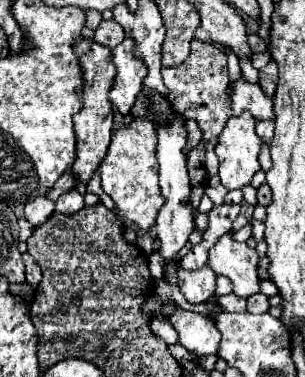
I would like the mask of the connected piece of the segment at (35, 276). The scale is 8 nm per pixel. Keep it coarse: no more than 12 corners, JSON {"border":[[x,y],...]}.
{"border":[[28,252],[22,254],[26,264],[26,282],[32,288],[42,280],[40,266]]}

